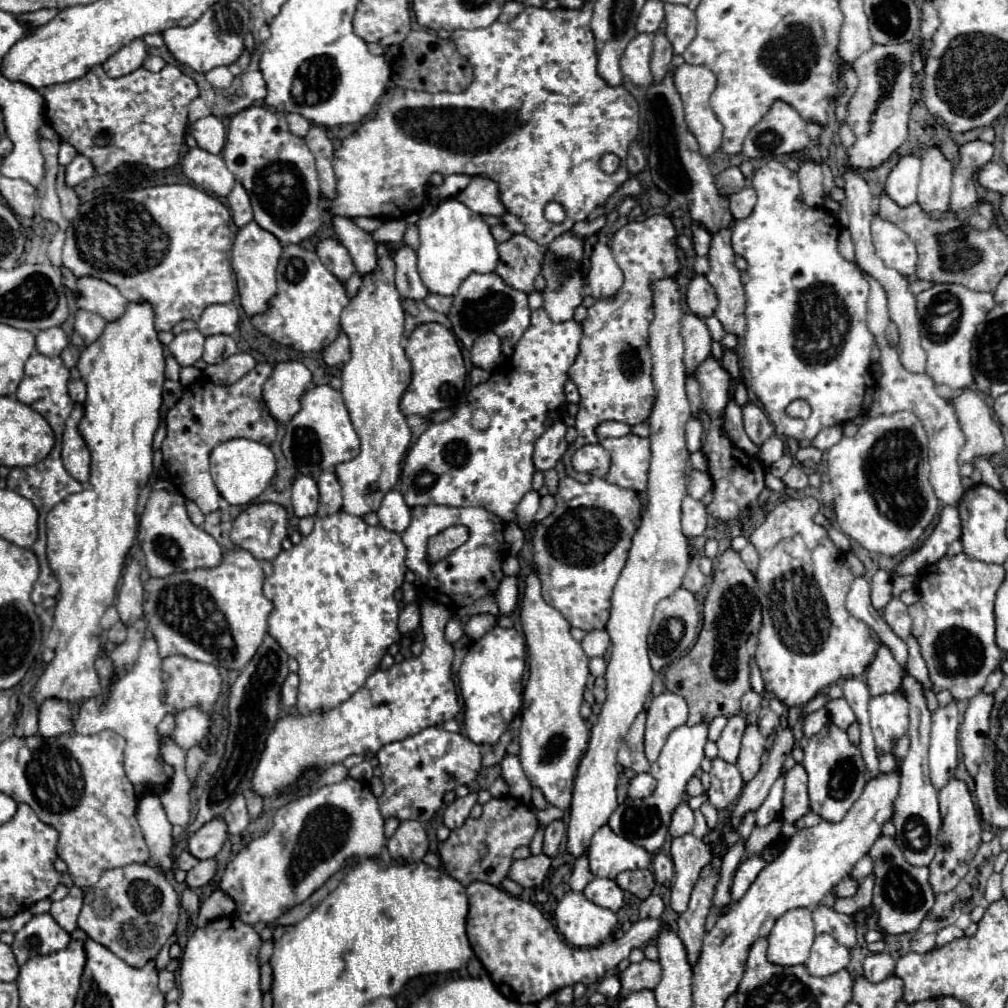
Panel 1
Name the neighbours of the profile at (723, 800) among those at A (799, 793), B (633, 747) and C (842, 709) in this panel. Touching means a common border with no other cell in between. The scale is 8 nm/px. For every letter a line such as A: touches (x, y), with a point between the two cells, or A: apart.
A: apart
B: apart
C: apart

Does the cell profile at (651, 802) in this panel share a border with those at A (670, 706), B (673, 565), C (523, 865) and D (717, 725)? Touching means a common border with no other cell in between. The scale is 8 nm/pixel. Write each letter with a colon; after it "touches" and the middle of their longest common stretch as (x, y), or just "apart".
A: touches (666, 741)
B: touches (613, 812)
C: apart
D: touches (707, 731)

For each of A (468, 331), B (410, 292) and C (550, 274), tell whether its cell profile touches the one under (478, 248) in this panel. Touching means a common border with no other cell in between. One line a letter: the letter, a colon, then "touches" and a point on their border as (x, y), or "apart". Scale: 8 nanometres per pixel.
A: touches (471, 274)
B: touches (419, 274)
C: apart

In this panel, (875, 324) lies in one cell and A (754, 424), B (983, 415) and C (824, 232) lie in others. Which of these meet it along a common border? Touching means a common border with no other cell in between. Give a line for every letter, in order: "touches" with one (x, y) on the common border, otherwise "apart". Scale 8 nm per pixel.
A: apart
B: touches (960, 428)
C: touches (867, 308)

